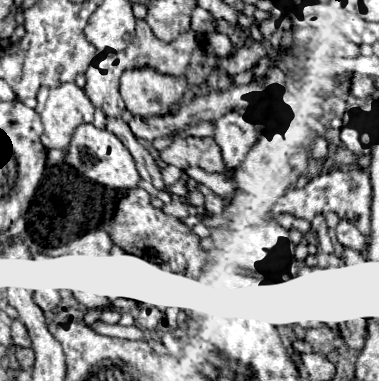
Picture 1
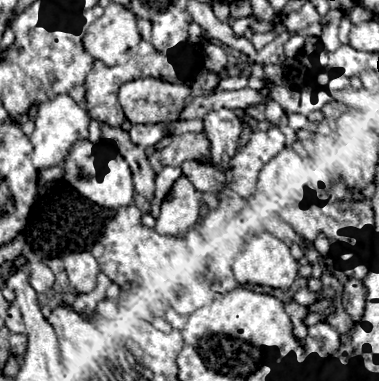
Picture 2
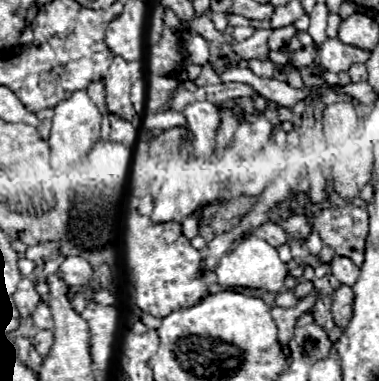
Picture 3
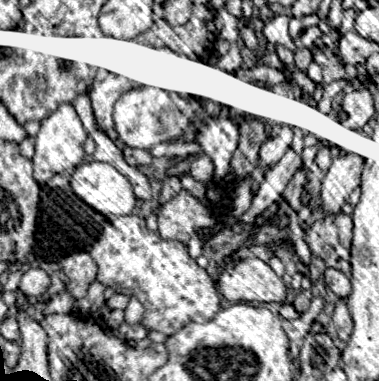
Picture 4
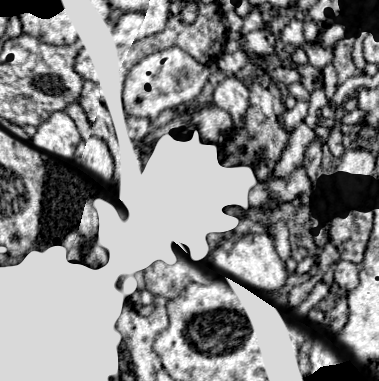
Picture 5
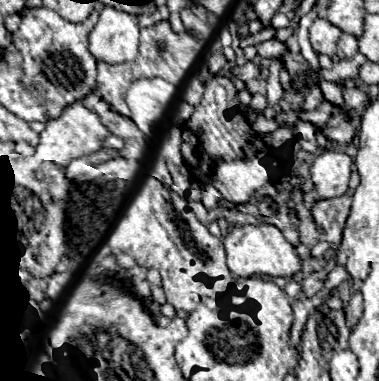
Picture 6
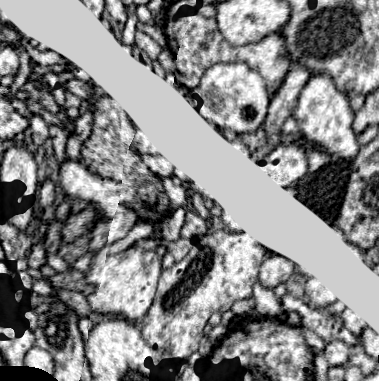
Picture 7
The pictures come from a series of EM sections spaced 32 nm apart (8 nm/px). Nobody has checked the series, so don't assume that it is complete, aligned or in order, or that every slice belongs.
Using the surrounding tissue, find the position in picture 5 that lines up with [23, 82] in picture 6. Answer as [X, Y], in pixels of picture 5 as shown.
[12, 95]

